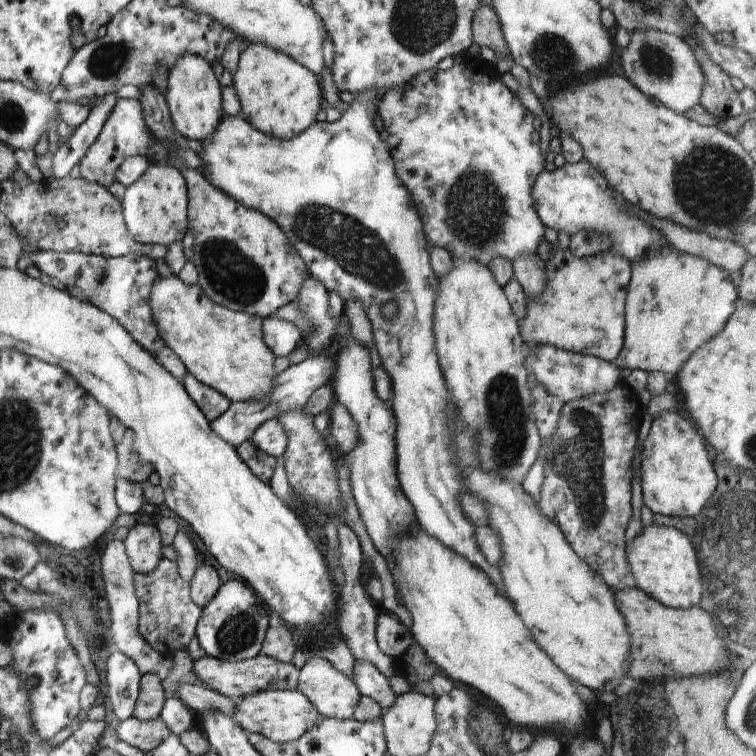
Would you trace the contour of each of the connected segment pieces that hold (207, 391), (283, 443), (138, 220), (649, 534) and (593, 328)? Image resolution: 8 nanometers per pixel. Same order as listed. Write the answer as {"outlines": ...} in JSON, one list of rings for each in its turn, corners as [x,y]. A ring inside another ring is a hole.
{"outlines":[[[[188,372],[182,378],[182,385],[185,386],[186,392],[188,392],[192,401],[202,410],[202,414],[206,416],[210,423],[217,420],[230,408],[231,401],[226,396],[210,388],[210,386],[205,386]]],[[[272,418],[266,420],[254,432],[250,442],[256,449],[277,458],[284,455],[286,446],[288,446],[288,436],[286,436],[281,422]]],[[[151,162],[138,182],[126,188],[121,201],[124,223],[135,242],[166,247],[181,242],[188,225],[188,188],[182,174],[166,162]]],[[[652,524],[642,528],[642,534],[634,538],[634,544],[627,546],[626,556],[639,590],[674,609],[686,610],[699,606],[704,592],[702,572],[698,566],[696,548],[686,534],[676,528]]],[[[558,243],[551,244],[552,254],[550,260],[545,262],[548,284],[538,298],[526,300],[526,316],[520,320],[519,328],[522,341],[538,345],[551,345],[555,348],[602,358],[606,362],[616,359],[624,348],[626,336],[626,292],[632,278],[631,262],[622,258],[614,251],[606,251],[577,258],[569,248],[563,250]]]]}

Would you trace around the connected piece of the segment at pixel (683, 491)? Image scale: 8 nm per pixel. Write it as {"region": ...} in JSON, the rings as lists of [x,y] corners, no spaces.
{"region":[[[675,410],[664,411],[654,419],[643,444],[640,476],[643,504],[654,515],[694,517],[705,509],[718,486],[714,459],[708,454],[706,445],[706,440],[694,422]]]}

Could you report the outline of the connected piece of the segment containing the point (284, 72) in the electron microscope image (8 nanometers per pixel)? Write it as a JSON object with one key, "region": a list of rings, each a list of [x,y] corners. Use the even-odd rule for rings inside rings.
{"region":[[[262,42],[244,46],[233,76],[233,86],[242,104],[243,120],[275,138],[292,139],[305,132],[317,121],[319,110],[325,107],[320,77],[286,56],[286,52],[268,48]]]}

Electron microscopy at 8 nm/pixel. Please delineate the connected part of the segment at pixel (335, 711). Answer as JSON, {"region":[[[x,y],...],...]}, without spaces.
{"region":[[[310,658],[299,670],[298,688],[303,696],[316,708],[316,712],[322,717],[338,720],[353,719],[353,714],[359,704],[361,693],[356,684],[336,668],[327,659]]]}

